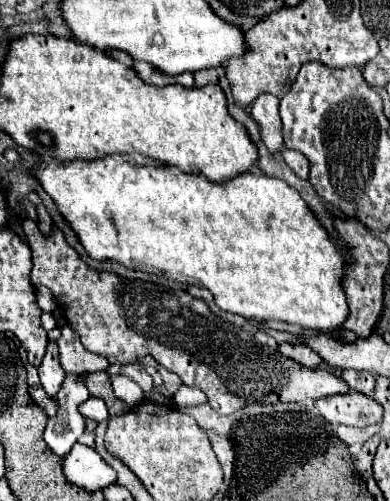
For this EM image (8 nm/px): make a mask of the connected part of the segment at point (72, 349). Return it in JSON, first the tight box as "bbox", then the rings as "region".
{"bbox":[56,324,108,376],"region":[[[68,324],[62,326],[60,330],[62,330],[62,336],[56,342],[60,348],[60,364],[66,372],[80,376],[86,372],[96,372],[96,370],[108,368],[108,360],[104,356],[84,350],[82,342],[78,340],[78,336],[72,332],[72,328]]]}

